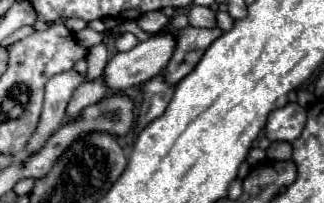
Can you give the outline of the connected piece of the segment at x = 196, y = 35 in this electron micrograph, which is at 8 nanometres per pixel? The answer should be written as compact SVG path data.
M185 26L181 30L171 30L177 46L175 52L165 66L165 70L159 72L159 76L175 86L179 84L201 60L203 52L211 46L213 40L217 40L223 30L221 28L195 28L195 26Z

